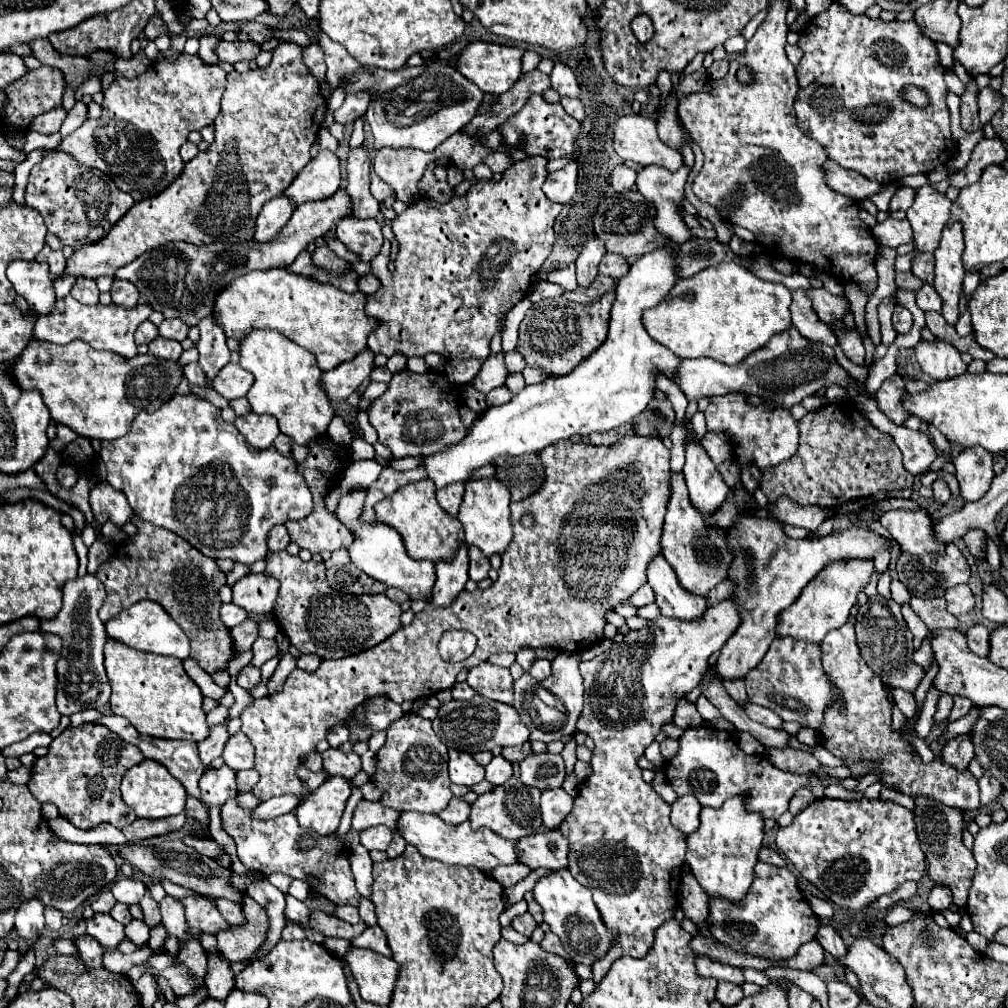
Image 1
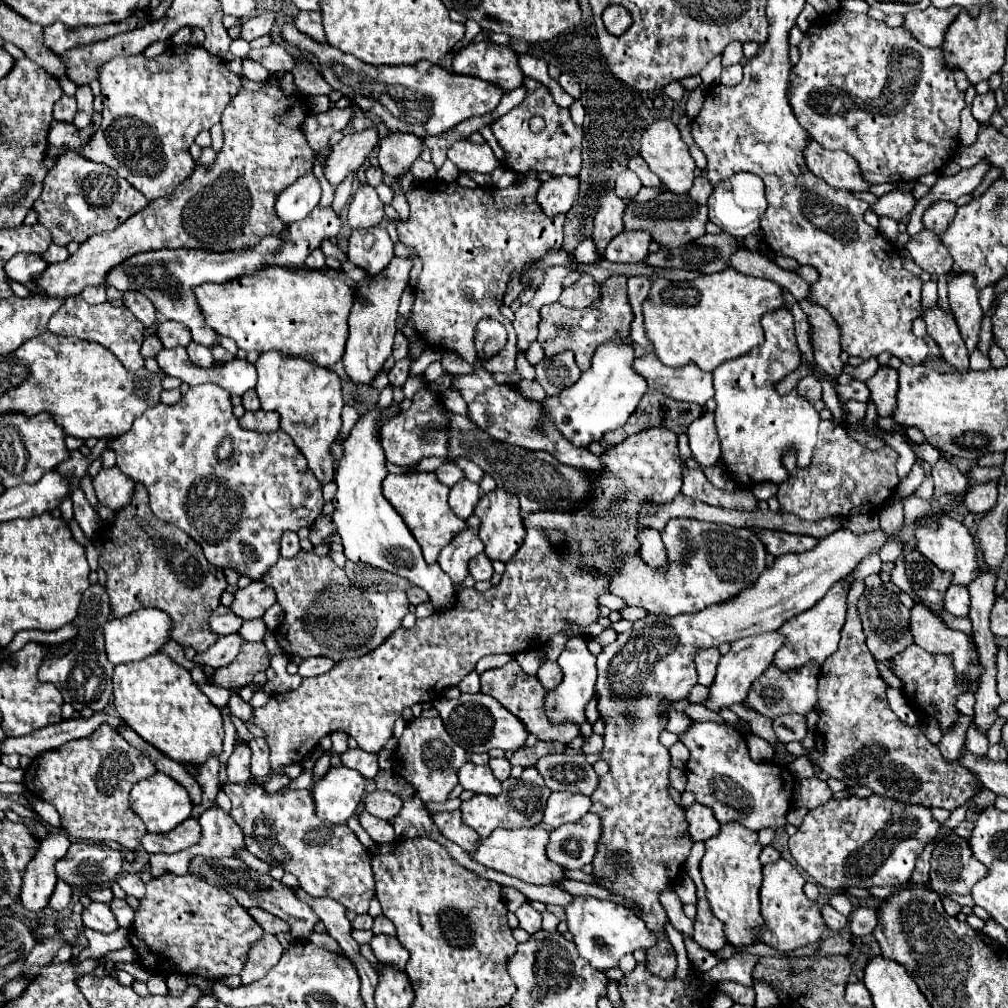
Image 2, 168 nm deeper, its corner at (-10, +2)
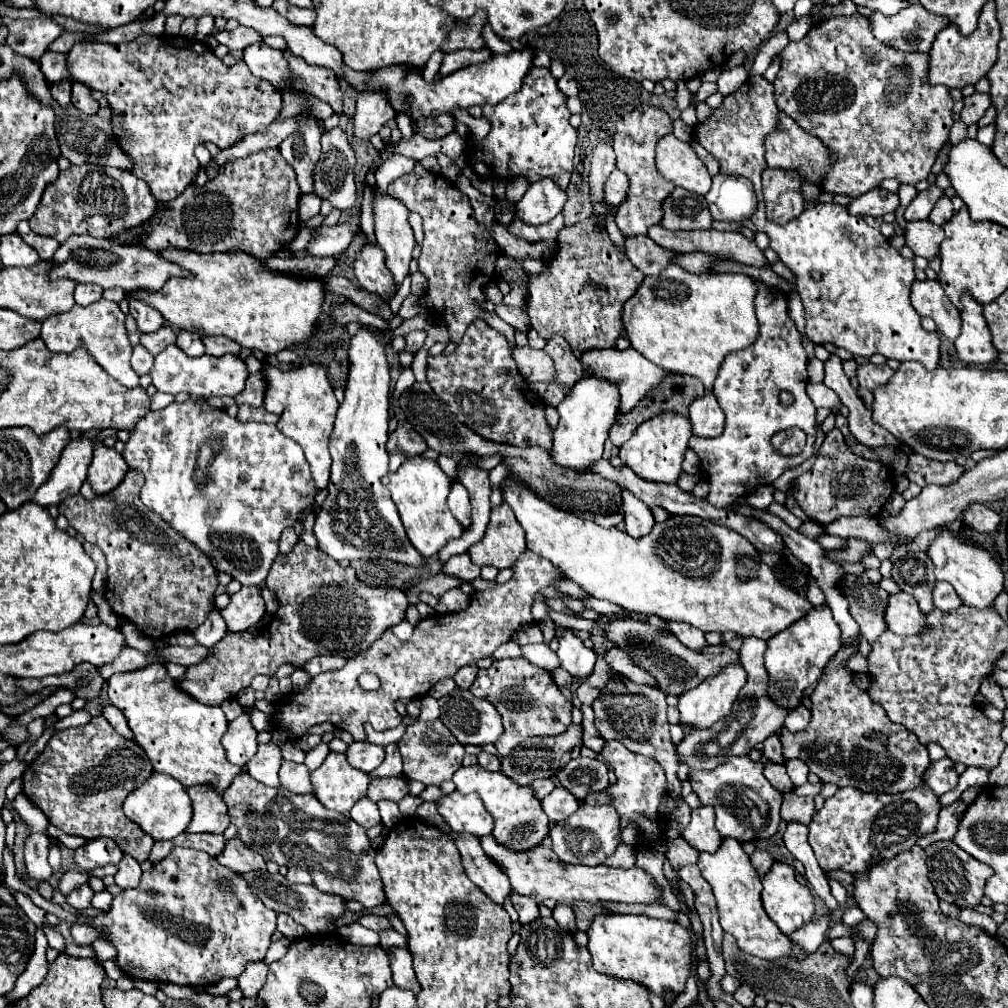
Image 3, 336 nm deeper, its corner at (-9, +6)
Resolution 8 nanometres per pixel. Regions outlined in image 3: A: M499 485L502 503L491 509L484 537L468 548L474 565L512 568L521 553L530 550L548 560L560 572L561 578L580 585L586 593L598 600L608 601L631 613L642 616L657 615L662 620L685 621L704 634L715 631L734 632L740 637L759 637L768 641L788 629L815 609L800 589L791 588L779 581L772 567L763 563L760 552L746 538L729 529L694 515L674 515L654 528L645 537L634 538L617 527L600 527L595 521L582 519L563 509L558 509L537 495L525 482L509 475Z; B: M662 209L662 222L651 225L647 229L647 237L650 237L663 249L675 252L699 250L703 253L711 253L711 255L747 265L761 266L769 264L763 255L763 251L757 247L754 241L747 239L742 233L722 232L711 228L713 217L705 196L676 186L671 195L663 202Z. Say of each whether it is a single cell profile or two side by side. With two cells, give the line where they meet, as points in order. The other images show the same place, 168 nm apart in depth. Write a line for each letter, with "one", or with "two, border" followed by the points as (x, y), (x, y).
A: two, border (502, 502), (504, 501), (508, 505), (521, 527), (527, 549)
B: two, border (660, 223), (674, 230), (711, 228)

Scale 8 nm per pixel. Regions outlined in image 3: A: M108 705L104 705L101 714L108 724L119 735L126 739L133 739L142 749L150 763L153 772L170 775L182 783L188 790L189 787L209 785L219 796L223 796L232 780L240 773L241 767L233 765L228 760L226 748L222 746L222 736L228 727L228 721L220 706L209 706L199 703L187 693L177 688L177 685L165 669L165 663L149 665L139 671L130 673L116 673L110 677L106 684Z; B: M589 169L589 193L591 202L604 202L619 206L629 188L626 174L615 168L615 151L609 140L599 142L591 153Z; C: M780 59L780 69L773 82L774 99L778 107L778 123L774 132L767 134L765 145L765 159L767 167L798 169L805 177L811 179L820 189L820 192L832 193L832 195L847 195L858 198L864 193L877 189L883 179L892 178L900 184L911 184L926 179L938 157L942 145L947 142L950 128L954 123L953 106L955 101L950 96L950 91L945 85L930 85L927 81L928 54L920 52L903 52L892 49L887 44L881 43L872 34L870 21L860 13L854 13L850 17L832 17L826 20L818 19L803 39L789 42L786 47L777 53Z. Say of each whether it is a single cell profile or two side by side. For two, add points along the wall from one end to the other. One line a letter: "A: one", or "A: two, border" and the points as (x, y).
A: two, border (110, 704), (113, 704), (123, 714), (133, 738)
B: two, border (614, 167), (602, 185), (603, 201)
C: two, border (779, 111), (785, 112), (806, 131), (813, 134), (834, 159), (827, 173), (814, 182)

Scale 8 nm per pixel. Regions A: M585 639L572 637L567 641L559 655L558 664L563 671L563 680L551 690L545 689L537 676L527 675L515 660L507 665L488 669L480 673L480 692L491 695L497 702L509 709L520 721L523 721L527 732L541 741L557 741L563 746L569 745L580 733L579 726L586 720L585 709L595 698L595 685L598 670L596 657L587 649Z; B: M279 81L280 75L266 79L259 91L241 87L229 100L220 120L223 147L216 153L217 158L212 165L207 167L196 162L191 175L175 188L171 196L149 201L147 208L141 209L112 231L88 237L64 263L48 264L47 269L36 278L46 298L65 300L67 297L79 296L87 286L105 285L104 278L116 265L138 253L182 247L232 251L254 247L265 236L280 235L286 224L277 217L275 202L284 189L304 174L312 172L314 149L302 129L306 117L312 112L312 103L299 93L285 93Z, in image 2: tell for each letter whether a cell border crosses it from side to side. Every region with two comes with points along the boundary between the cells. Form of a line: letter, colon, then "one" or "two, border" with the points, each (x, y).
A: two, border (547, 689), (542, 699), (545, 716), (555, 724), (563, 721), (572, 721), (578, 726)
B: one

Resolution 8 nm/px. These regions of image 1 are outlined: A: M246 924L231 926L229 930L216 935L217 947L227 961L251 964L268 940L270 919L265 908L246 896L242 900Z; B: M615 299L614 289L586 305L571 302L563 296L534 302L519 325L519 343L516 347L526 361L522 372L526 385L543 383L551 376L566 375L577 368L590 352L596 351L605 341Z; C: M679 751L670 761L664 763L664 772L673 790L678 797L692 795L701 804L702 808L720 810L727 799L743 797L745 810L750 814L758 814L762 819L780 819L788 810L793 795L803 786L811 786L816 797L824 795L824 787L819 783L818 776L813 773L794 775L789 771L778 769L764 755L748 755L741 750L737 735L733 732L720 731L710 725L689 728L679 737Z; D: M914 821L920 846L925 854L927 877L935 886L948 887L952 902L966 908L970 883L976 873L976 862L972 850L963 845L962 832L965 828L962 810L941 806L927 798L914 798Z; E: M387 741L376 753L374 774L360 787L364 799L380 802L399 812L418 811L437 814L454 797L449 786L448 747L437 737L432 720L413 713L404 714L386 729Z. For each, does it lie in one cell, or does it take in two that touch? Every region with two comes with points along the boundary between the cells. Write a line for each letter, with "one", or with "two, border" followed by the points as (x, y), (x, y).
A: one
B: two, border (526, 366), (541, 366), (551, 375)
C: one
D: one
E: two, border (370, 779), (383, 794), (380, 801)

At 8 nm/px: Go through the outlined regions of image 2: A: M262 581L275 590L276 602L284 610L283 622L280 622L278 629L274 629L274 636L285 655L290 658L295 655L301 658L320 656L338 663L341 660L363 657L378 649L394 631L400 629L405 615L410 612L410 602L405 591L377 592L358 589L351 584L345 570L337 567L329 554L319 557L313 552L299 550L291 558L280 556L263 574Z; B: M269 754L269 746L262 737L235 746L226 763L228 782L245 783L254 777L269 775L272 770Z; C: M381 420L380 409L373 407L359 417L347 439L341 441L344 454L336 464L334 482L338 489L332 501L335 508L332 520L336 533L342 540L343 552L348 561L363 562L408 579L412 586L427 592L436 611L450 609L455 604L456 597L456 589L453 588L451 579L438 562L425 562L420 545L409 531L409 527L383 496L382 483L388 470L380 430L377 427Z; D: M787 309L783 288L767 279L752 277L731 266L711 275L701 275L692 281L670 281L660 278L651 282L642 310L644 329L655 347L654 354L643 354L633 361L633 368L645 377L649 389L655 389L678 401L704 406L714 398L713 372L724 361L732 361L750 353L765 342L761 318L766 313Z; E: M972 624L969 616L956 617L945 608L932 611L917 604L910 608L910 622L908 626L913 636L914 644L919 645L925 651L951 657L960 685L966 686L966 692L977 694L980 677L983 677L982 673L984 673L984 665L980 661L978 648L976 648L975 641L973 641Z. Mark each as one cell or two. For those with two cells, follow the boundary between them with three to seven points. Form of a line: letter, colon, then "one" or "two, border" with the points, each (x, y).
A: one
B: two, border (246, 743), (250, 751), (249, 772), (252, 777)
C: one
D: two, border (655, 354), (661, 361), (672, 367), (693, 362), (704, 371), (711, 372)
E: two, border (935, 611), (934, 613), (947, 626), (966, 632), (972, 639)

